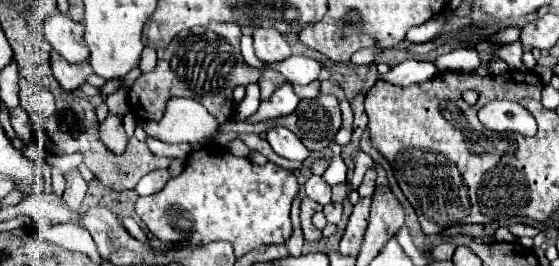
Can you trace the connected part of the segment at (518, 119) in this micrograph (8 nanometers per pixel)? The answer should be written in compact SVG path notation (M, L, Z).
M493 100L485 104L479 110L479 120L493 132L519 132L525 136L533 136L537 132L537 122L529 110L509 100Z

